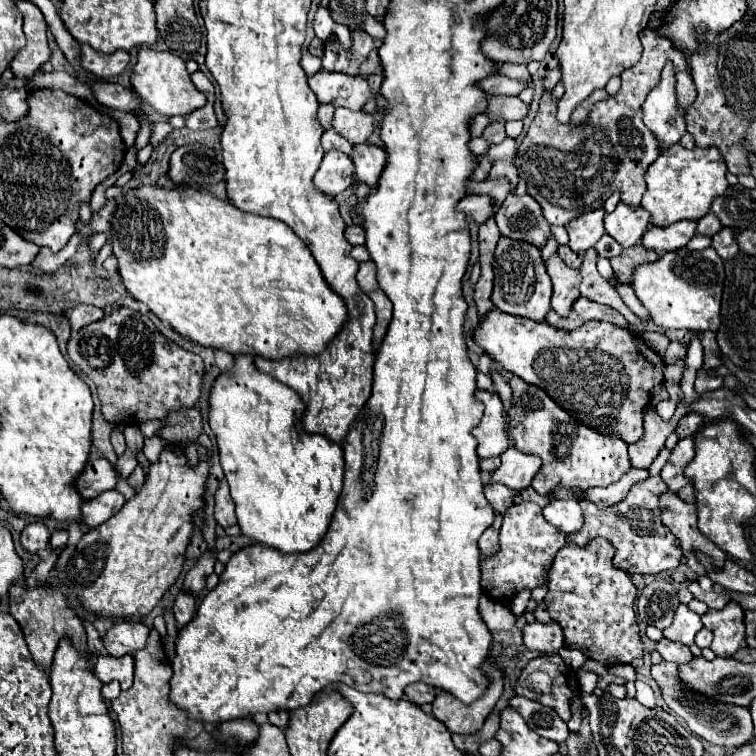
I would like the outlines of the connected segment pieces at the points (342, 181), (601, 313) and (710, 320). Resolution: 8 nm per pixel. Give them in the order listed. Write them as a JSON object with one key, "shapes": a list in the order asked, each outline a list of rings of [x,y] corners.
{"shapes":[[[[329,150],[323,158],[319,172],[313,178],[313,186],[327,194],[335,196],[353,184],[353,162],[347,154],[339,150]]],[[[579,298],[575,302],[575,312],[571,312],[567,318],[561,318],[557,316],[553,310],[549,310],[549,314],[545,316],[545,322],[553,328],[561,328],[561,330],[575,330],[579,328],[581,324],[589,322],[589,320],[603,320],[603,322],[611,322],[623,330],[629,330],[633,336],[639,336],[637,332],[631,330],[629,322],[625,320],[625,316],[621,316],[617,310],[605,306],[605,304],[597,304],[597,302],[591,302],[587,298]]],[[[679,248],[659,256],[659,260],[641,264],[633,270],[633,290],[649,312],[649,320],[665,330],[717,330],[719,328],[719,308],[723,292],[723,260],[713,248],[687,250]]]]}

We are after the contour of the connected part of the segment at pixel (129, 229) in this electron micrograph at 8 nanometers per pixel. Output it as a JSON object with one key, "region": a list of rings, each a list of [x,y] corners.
{"region":[[[141,186],[121,200],[113,216],[113,252],[127,292],[149,306],[181,336],[225,350],[233,356],[249,354],[281,360],[293,354],[319,356],[345,324],[345,300],[325,282],[307,244],[283,222],[255,216],[223,202],[209,192],[191,188]]]}

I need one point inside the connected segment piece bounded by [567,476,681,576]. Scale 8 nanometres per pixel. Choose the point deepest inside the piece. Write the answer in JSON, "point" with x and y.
{"point":[642,544]}

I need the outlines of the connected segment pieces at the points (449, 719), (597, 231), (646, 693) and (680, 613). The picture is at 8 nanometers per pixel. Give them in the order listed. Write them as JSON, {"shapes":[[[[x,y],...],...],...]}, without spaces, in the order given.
{"shapes":[[[[491,662],[485,664],[485,672],[489,674],[491,684],[487,692],[469,706],[461,704],[461,700],[451,696],[449,692],[437,692],[437,698],[433,700],[433,716],[437,720],[443,720],[443,724],[453,734],[475,734],[495,708],[495,702],[503,692],[503,672]]],[[[593,210],[585,216],[579,216],[577,220],[571,220],[565,228],[569,232],[569,248],[573,252],[583,254],[587,248],[593,248],[595,242],[605,234],[603,228],[603,216],[605,210]]],[[[635,680],[635,686],[637,686],[637,696],[635,696],[635,698],[637,698],[643,706],[655,708],[655,696],[653,696],[651,686],[647,686],[647,684],[641,682],[641,680]]],[[[679,604],[677,612],[675,612],[675,620],[669,628],[663,630],[663,636],[669,638],[669,640],[677,640],[685,646],[691,646],[693,644],[693,638],[695,634],[703,628],[701,624],[701,616],[691,612],[687,608],[687,604]]]]}

